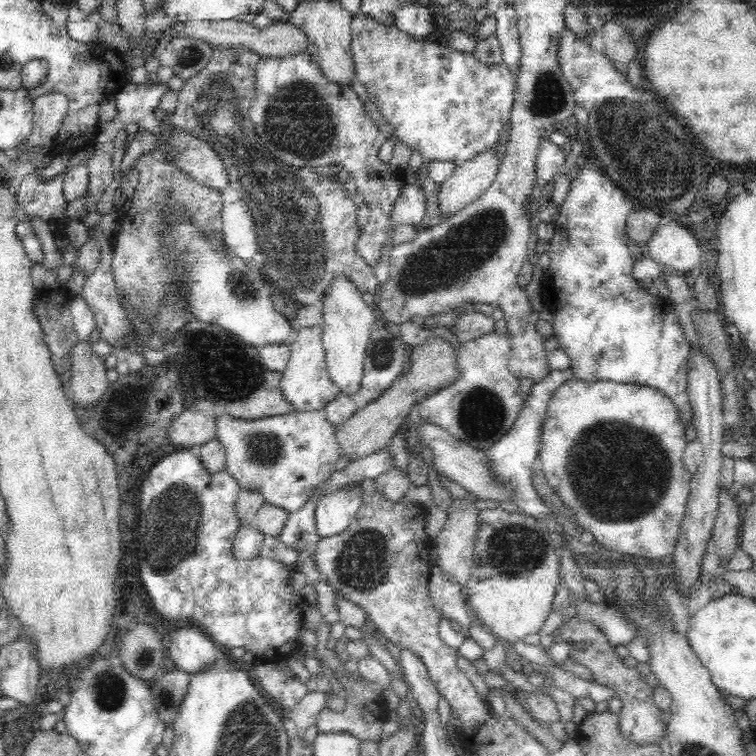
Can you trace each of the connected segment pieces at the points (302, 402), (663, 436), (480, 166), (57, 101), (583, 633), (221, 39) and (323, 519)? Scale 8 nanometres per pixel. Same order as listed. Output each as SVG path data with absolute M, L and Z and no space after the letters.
M322 326L314 328L298 328L298 334L290 346L290 362L286 370L282 372L280 390L284 398L294 406L296 412L314 412L314 410L326 410L326 406L342 394L340 388L330 380L328 364L326 364L326 352L322 344Z
M572 378L562 384L548 402L538 458L548 484L560 496L562 504L574 512L580 530L590 532L604 550L664 560L676 550L690 498L692 476L684 468L686 446L686 430L680 422L680 414L672 400L660 390L610 380L582 382Z
M496 148L456 166L452 176L440 186L438 206L446 220L454 218L462 208L480 200L488 192L500 170L500 160L494 150Z
M44 94L38 96L34 100L34 124L32 124L32 134L28 134L26 142L22 142L22 146L16 146L12 150L6 150L4 154L12 160L24 160L22 154L26 154L28 150L38 150L44 148L48 150L48 146L54 144L54 138L66 118L68 112L68 98L64 94Z
M574 616L570 622L566 622L562 628L558 628L552 636L556 636L558 644L568 644L568 646L574 646L578 642L586 642L586 648L584 650L572 650L568 654L570 660L576 660L578 664L586 666L592 670L594 674L594 684L598 686L604 686L604 688L610 688L616 692L616 698L622 700L622 712L618 714L620 720L618 720L618 726L620 726L620 732L636 742L636 744L660 744L660 738L666 734L666 726L664 720L662 720L662 710L658 708L658 704L654 702L654 688L650 688L642 676L636 672L636 668L628 668L622 664L622 658L616 656L614 652L614 640L606 638L596 624L592 622L586 622L586 620L580 620L578 616Z
M226 20L226 22L176 22L174 32L172 32L172 28L168 28L166 32L160 32L158 36L162 40L170 40L174 36L176 38L200 38L200 40L208 42L214 50L242 46L242 48L248 48L248 50L256 52L262 58L296 56L296 54L308 50L308 38L306 38L306 34L298 26L294 26L294 24L286 22L286 20L278 20L278 22L274 22L272 26L268 26L264 30L258 30L252 24L240 22L240 20Z
M352 484L340 488L332 494L326 494L316 504L316 530L320 538L330 538L346 532L354 522L358 510L362 506L362 488L360 484Z

